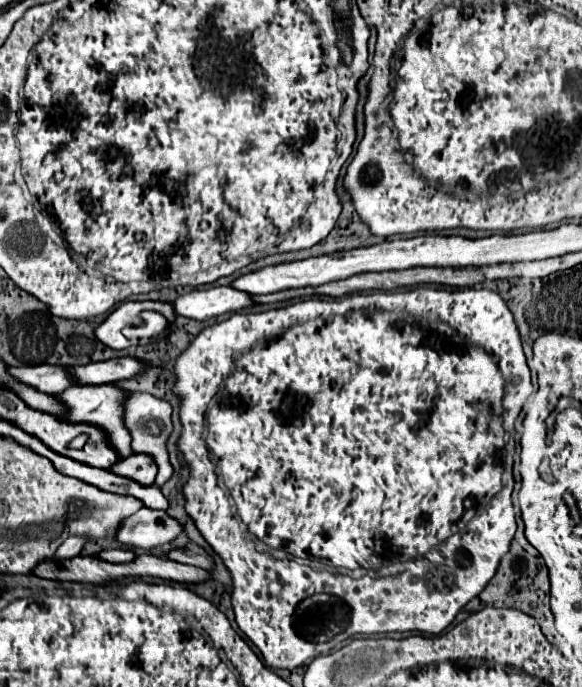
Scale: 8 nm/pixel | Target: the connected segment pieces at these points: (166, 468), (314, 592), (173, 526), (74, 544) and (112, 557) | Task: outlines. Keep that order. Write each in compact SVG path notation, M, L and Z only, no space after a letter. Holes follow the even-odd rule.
M131 393L131 397L127 397L127 405L125 405L125 423L133 435L133 443L131 443L133 453L153 455L153 459L159 465L157 481L159 481L159 485L167 483L173 477L173 465L169 461L169 451L167 451L167 439L173 431L171 405L167 401L159 401L157 397L151 397L149 393Z
M419 287L411 291L349 295L339 301L307 299L307 301L293 303L289 307L271 309L263 313L235 313L227 321L221 321L221 323L215 323L213 327L203 329L191 341L189 349L185 349L175 363L175 375L177 375L175 393L181 395L181 423L183 423L183 433L177 445L181 453L185 455L185 461L191 465L191 475L193 475L183 487L183 493L187 499L185 509L195 519L195 525L201 531L201 535L221 555L223 563L231 571L235 621L239 629L257 645L257 649L261 651L269 667L295 669L303 665L305 661L315 659L317 655L329 653L341 641L357 633L375 635L375 633L389 633L389 631L425 631L425 633L439 635L455 619L455 615L473 597L477 597L483 591L487 581L495 575L501 555L505 555L509 549L509 543L511 543L509 535L513 537L517 529L511 498L515 484L514 478L511 478L509 474L504 485L501 485L503 447L506 451L505 470L512 473L515 442L513 437L508 438L508 436L512 434L511 428L515 424L519 411L522 410L527 397L533 391L530 369L521 339L519 339L517 325L513 321L513 315L507 303L501 299L499 293L487 291L487 289L445 291L445 289ZM205 413L209 413L207 415L209 419L207 439L205 439ZM475 519L477 519L477 529L469 529L469 547L467 545L463 547L463 541L457 541L455 549L443 553L443 561L431 563L431 569L427 567L427 575L421 575L421 577L416 575L416 567L412 567L411 571L403 571L399 575L389 575L389 577L371 577L369 573L361 579L351 579L349 575L341 575L341 573L321 573L309 565L283 565L283 563L293 563L293 559L275 559L271 553L259 553L255 549L255 543L251 541L251 533L253 533L259 539L263 539L271 549L287 547L289 553L303 557L303 559L329 559L331 565L357 565L357 567L363 565L367 569L377 571L379 569L377 565L385 565L387 561L405 561L405 559L413 559L415 555L425 555L431 547L443 543L453 533L457 537L465 537L457 531L467 533L465 529L467 523L475 523ZM241 528L247 529L250 534L245 537L241 533ZM273 579L283 583L283 591L277 597L271 597L267 589L269 581Z
M139 509L133 517L127 517L117 533L119 543L139 549L155 549L171 543L183 535L183 525L161 509Z
M69 537L69 539L67 539L67 541L57 549L53 561L61 563L61 561L67 561L67 559L77 557L77 555L81 553L83 545L85 545L85 539L83 539L83 537Z
M107 549L107 551L101 551L97 557L111 563L131 563L135 559L135 553L131 549Z

